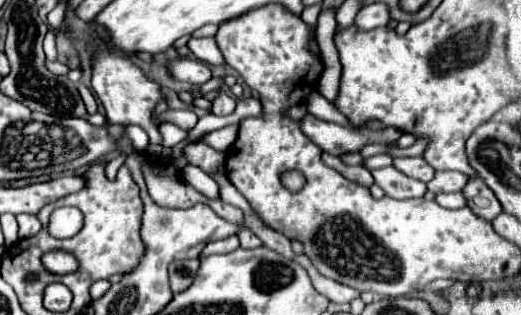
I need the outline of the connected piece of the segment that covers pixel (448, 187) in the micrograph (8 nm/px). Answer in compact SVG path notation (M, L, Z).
M436 171L434 179L428 183L428 189L434 191L434 193L440 193L440 191L462 191L468 183L468 177L464 173L458 173L458 171Z

